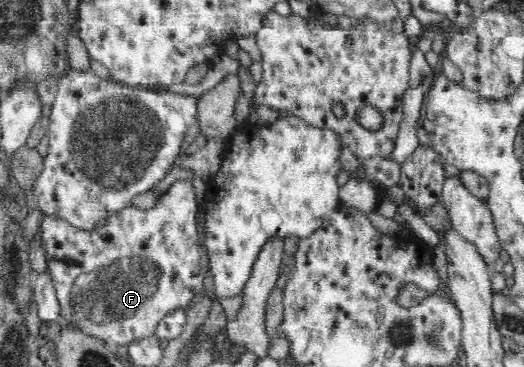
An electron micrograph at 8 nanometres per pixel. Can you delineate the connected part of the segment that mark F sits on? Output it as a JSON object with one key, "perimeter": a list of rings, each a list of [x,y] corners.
{"perimeter":[[[176,180],[163,194],[154,208],[144,210],[130,206],[120,210],[118,214],[110,216],[106,222],[96,226],[94,230],[87,231],[74,228],[57,216],[43,215],[42,222],[40,222],[38,233],[40,240],[42,240],[44,252],[46,252],[47,274],[51,277],[61,310],[60,322],[62,324],[67,323],[71,328],[77,328],[77,330],[80,330],[87,336],[99,338],[110,351],[116,351],[118,346],[126,346],[132,339],[141,339],[147,336],[154,337],[155,328],[159,320],[162,320],[170,311],[186,308],[194,300],[194,296],[201,294],[204,290],[204,274],[202,274],[202,268],[200,268],[200,246],[198,246],[198,231],[196,230],[198,203],[196,202],[192,180]]]}

